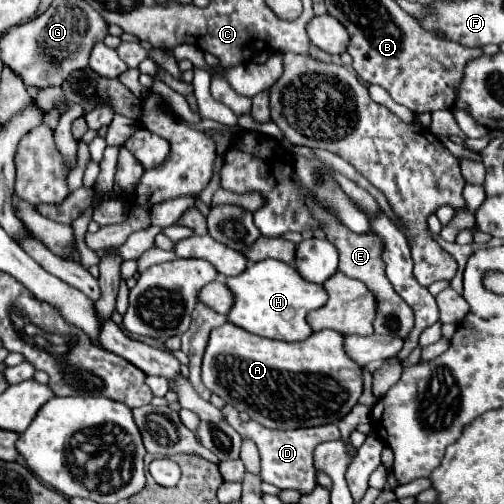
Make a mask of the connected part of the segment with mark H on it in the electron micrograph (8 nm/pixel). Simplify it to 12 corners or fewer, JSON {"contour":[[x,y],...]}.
{"contour":[[257,261],[227,277],[227,319],[279,341],[313,333],[327,301],[291,265]]}

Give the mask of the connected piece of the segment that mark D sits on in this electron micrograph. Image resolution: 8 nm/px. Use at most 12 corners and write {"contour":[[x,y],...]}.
{"contour":[[223,417],[261,453],[263,481],[309,493],[313,449],[339,439],[337,425],[273,431]]}

